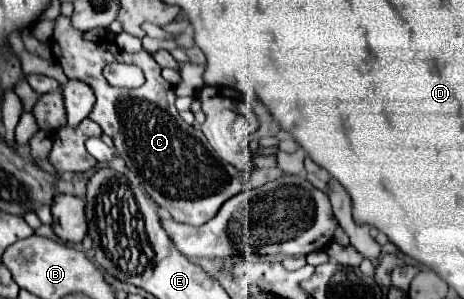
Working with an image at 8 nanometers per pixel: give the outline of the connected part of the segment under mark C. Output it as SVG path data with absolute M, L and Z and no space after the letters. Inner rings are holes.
M60 16L56 20L52 40L58 46L58 60L64 74L68 78L86 82L96 94L96 104L88 118L94 120L102 128L102 132L114 140L118 156L138 176L140 184L146 188L152 200L164 206L174 220L200 226L208 222L220 210L220 206L236 194L236 190L240 192L246 188L258 188L285 175L279 168L272 167L255 169L246 178L230 164L226 164L208 144L202 130L196 130L194 126L186 124L180 118L174 106L176 102L174 86L160 76L160 66L146 50L128 54L124 50L116 50L114 44L114 54L112 54L110 50L106 50L104 44L84 40L82 32L76 30L70 18L66 16ZM112 60L140 66L146 76L146 82L134 90L110 86L102 70ZM232 184L234 192L228 192L232 190Z

